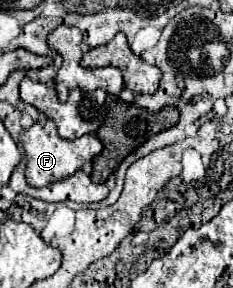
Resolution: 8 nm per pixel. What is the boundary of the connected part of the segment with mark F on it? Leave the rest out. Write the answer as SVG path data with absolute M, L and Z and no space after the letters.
M52 120L36 122L32 128L24 130L20 134L20 144L24 146L24 154L26 154L26 180L30 186L36 188L72 176L76 170L82 168L84 162L90 162L94 156L102 152L102 142L94 134L86 134L76 140L64 140L56 134L56 124Z

